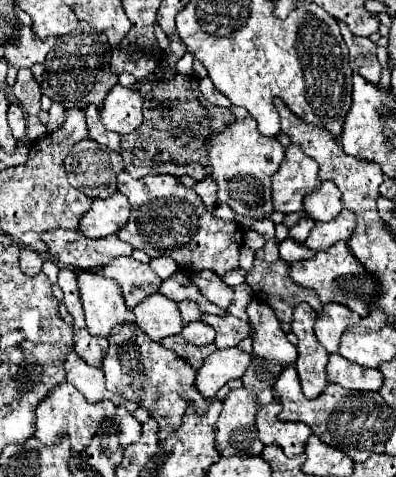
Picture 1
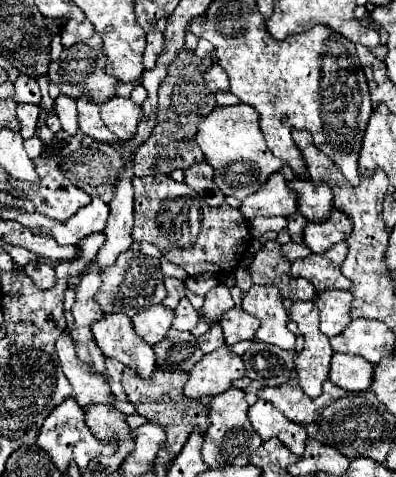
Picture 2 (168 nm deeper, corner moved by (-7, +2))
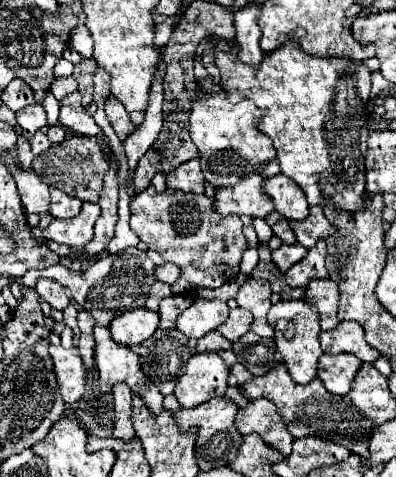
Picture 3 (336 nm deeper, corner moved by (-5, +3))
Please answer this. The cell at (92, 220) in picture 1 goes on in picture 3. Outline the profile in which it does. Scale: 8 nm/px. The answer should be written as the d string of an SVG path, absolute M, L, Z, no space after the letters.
M84 202L78 216L74 216L70 220L52 218L52 222L40 230L42 230L44 240L54 240L58 244L70 246L72 250L78 250L86 242L92 240L94 224L96 224L98 216L100 216L100 206L94 202Z

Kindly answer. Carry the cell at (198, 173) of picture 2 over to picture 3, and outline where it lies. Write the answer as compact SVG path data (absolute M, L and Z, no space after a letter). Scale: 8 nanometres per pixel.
M198 158L180 164L178 170L168 174L168 188L174 188L174 190L204 194L204 184L206 184L206 180L202 176Z

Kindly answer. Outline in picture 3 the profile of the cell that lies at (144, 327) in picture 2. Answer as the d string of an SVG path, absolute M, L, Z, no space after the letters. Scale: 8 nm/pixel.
M136 308L134 312L126 312L114 318L114 322L110 322L110 332L114 334L114 340L122 344L140 344L158 330L158 322L158 312Z

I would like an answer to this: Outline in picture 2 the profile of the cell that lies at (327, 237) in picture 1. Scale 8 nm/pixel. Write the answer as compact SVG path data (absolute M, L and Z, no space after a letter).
M332 209L326 221L308 223L304 227L304 243L312 249L312 253L324 253L334 243L344 241L348 233L352 233L352 221L338 209Z

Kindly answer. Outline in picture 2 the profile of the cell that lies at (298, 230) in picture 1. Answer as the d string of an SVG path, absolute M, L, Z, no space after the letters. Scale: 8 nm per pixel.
M298 211L292 213L292 215L288 215L288 233L290 233L290 237L292 237L294 243L302 243L302 229L304 229L306 223L308 221Z

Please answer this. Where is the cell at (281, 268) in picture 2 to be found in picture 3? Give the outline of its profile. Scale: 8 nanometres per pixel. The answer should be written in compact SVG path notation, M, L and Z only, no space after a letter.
M260 244L258 246L258 254L260 254L260 262L258 266L252 270L252 278L264 278L272 284L272 292L280 294L284 300L298 300L304 296L304 288L290 288L284 282L284 274L276 268L276 264L272 262L272 250L268 244Z

